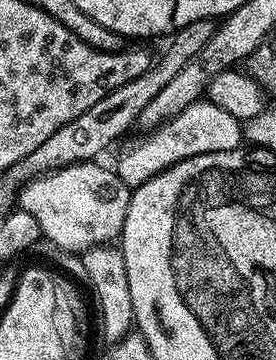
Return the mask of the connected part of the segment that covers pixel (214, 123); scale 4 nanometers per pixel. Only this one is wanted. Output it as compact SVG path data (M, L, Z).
M207 98L188 104L179 114L175 114L158 128L146 131L145 136L133 140L121 152L115 163L117 177L129 185L130 189L139 187L143 182L155 178L163 170L183 162L187 158L195 158L199 154L215 154L216 152L236 152L243 144L243 124L231 113L215 106Z

